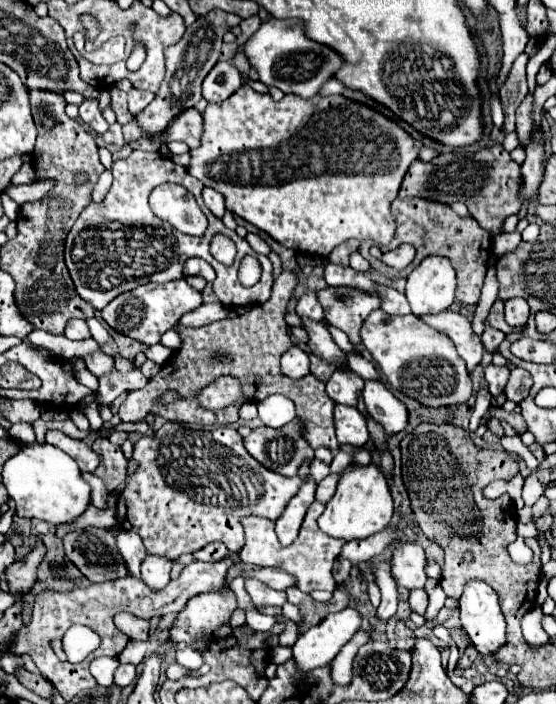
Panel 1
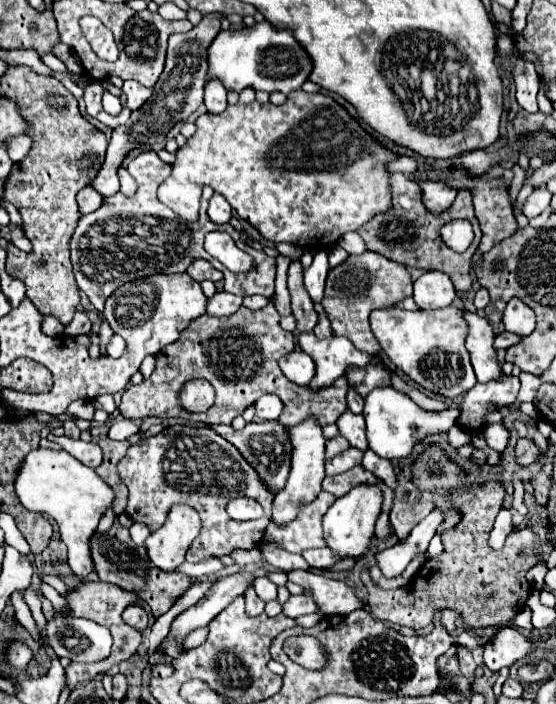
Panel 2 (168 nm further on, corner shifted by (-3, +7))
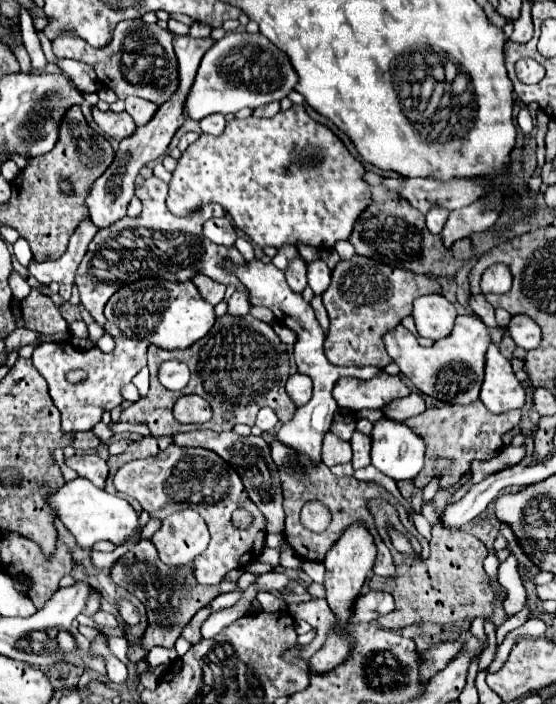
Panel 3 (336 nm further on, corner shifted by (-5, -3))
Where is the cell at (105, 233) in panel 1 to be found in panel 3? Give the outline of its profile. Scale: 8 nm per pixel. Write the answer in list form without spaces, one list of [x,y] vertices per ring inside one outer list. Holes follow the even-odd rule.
[[[152,176],[144,182],[144,186],[136,188],[136,196],[140,196],[140,202],[144,206],[142,214],[138,218],[122,218],[122,222],[116,222],[114,226],[106,230],[98,230],[94,240],[90,242],[90,248],[86,256],[82,258],[78,272],[76,272],[76,286],[80,292],[82,306],[92,314],[92,318],[104,326],[106,318],[102,314],[110,294],[118,290],[118,286],[126,282],[134,282],[138,278],[162,278],[172,282],[186,282],[192,280],[196,274],[206,274],[208,278],[224,284],[224,286],[238,286],[240,280],[226,272],[224,260],[234,262],[236,266],[246,264],[242,254],[236,248],[224,248],[202,234],[202,224],[214,217],[226,214],[219,204],[204,204],[200,210],[188,216],[174,216],[166,208],[166,194],[168,184],[160,178]]]

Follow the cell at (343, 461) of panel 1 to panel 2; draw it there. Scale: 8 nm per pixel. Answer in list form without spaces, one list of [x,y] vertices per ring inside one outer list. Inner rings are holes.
[[[392,386],[384,388],[374,388],[366,396],[364,404],[364,418],[366,418],[366,436],[368,436],[368,446],[382,458],[404,458],[412,454],[412,446],[422,440],[424,436],[432,432],[442,432],[450,430],[452,424],[461,416],[461,411],[457,409],[447,409],[444,412],[426,412],[418,404],[414,404],[406,394],[394,390]]]

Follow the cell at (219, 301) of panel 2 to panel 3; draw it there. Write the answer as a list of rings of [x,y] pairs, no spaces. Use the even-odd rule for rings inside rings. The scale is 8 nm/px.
[[[236,290],[234,296],[228,300],[228,314],[234,314],[234,316],[246,316],[248,310],[250,310],[248,292],[246,292],[246,290]]]

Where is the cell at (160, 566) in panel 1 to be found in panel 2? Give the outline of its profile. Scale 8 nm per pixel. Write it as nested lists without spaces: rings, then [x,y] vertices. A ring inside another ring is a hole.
[[[174,504],[164,526],[150,534],[144,542],[144,546],[148,548],[148,558],[162,572],[174,572],[184,562],[188,544],[192,544],[198,532],[198,512],[188,504]]]

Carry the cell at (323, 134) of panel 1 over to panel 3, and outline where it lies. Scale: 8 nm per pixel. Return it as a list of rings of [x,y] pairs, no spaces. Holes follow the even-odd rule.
[[[292,106],[290,110],[278,112],[272,118],[246,118],[226,124],[222,136],[202,134],[186,150],[186,174],[180,168],[172,172],[168,210],[176,216],[186,216],[208,202],[224,206],[232,216],[236,228],[240,228],[258,246],[274,246],[306,242],[318,250],[328,250],[338,240],[348,240],[358,214],[370,204],[370,186],[362,180],[364,166],[350,156],[346,146],[334,136],[326,126],[318,124],[308,116],[302,106]],[[276,142],[292,144],[292,164],[286,170],[276,170]]]

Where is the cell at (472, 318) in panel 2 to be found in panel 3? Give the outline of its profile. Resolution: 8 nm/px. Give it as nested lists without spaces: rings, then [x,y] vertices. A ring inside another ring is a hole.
[[[490,344],[486,354],[486,378],[480,390],[480,400],[492,414],[522,408],[526,402],[522,382],[516,378],[510,362],[500,354],[496,344]]]

